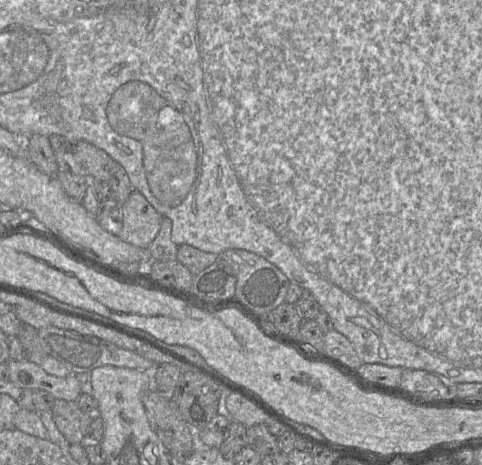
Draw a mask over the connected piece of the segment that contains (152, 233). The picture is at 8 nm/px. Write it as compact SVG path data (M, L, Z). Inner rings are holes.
M134 190L121 206L123 227L118 237L141 249L148 249L161 228L162 215Z

